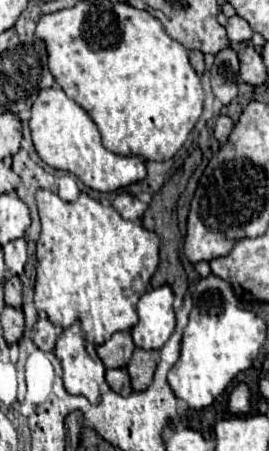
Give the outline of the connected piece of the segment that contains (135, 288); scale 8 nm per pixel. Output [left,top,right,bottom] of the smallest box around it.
[34,190,159,346]

